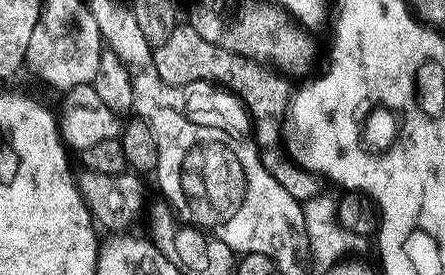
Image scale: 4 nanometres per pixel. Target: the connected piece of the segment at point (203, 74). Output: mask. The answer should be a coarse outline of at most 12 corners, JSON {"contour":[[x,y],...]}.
{"contour":[[182,26],[152,49],[154,71],[178,90],[220,86],[267,110],[267,84],[291,84],[268,63],[223,50]]}

